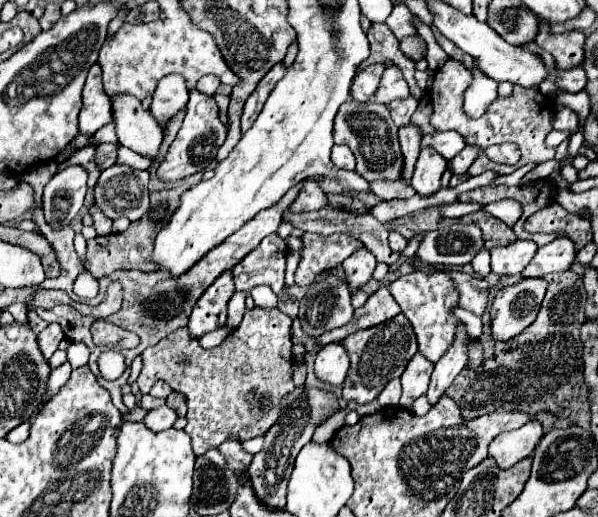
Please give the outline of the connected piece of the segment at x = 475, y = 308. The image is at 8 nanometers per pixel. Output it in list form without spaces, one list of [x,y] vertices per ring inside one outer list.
[[[448,272],[460,292],[460,308],[482,316],[488,304],[488,282],[480,278],[472,278],[464,272]]]

